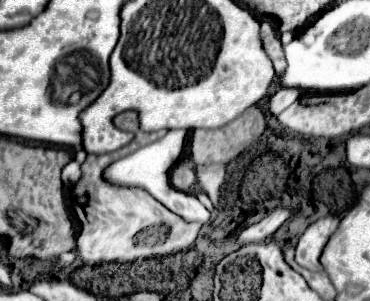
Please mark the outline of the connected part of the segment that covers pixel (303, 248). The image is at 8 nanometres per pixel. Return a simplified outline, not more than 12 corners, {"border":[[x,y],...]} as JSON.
{"border":[[336,215],[312,223],[298,241],[296,261],[324,271],[320,253],[338,229]]}

